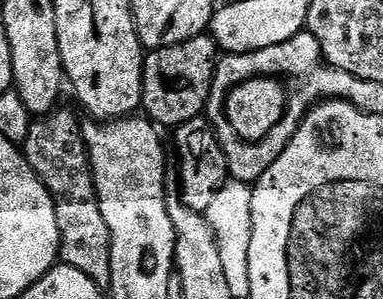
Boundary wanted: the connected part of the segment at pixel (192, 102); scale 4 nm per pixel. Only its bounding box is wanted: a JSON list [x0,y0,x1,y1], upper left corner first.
[141,35,220,127]

